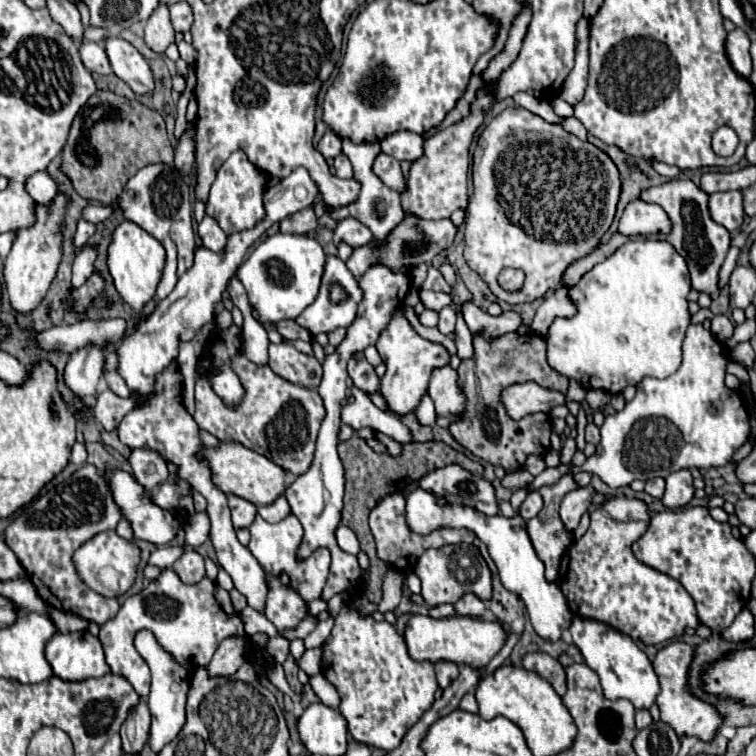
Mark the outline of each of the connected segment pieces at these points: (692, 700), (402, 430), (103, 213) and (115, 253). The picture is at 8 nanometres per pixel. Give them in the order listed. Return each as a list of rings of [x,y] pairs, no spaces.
[[[672,642],[668,646],[664,646],[656,658],[654,658],[654,670],[660,678],[660,686],[662,686],[662,692],[656,700],[658,708],[660,708],[660,718],[662,722],[670,724],[676,734],[682,738],[682,736],[694,736],[694,738],[700,738],[704,742],[710,742],[718,728],[722,726],[722,716],[720,712],[716,710],[714,704],[708,704],[700,698],[696,698],[694,694],[690,694],[688,690],[688,670],[690,670],[690,662],[694,658],[694,646],[686,644],[686,642]]]
[[[352,388],[352,394],[356,398],[354,404],[342,406],[342,412],[340,412],[340,418],[344,424],[348,424],[354,430],[370,426],[374,430],[380,430],[380,432],[392,436],[400,444],[414,440],[412,432],[408,430],[408,426],[402,424],[402,420],[398,420],[394,414],[378,410],[362,390]]]
[[[88,204],[84,210],[82,210],[82,218],[92,222],[92,224],[98,224],[102,220],[106,220],[110,216],[110,208],[104,208],[104,206],[94,206],[94,204]]]
[[[122,222],[112,236],[112,244],[108,250],[108,268],[114,278],[116,290],[122,296],[122,300],[136,312],[140,312],[156,294],[156,286],[162,278],[166,262],[166,252],[164,246],[150,236],[146,230],[142,230],[134,222]]]

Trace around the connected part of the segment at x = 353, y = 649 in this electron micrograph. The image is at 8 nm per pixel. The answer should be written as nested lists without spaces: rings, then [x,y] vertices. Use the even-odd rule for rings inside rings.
[[[344,606],[334,620],[332,634],[328,636],[322,654],[322,674],[338,688],[342,698],[338,710],[348,720],[350,736],[362,744],[386,752],[394,750],[402,742],[406,730],[410,730],[410,726],[414,726],[414,722],[418,722],[418,718],[422,718],[422,714],[432,706],[434,692],[438,690],[432,662],[412,660],[406,650],[406,640],[396,632],[392,624],[386,620],[378,622],[372,616],[360,618],[358,612],[350,606]]]

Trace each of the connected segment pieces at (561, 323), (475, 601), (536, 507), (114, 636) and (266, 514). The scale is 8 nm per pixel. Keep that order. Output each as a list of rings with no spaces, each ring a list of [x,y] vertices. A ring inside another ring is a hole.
[[[628,240],[624,246],[620,246],[606,262],[594,266],[588,274],[584,274],[584,278],[580,280],[580,284],[576,284],[574,288],[570,288],[570,296],[578,306],[578,312],[572,318],[556,318],[552,322],[552,326],[548,328],[546,334],[546,356],[548,356],[548,364],[558,370],[562,376],[576,380],[584,390],[590,388],[598,388],[610,394],[618,394],[622,392],[626,386],[636,386],[642,378],[652,376],[652,378],[666,378],[670,374],[674,374],[680,366],[680,358],[682,358],[682,340],[684,340],[684,332],[690,324],[690,314],[688,314],[688,296],[690,292],[690,276],[688,276],[688,268],[684,258],[668,244],[662,240]]]
[[[464,594],[456,604],[454,604],[456,616],[482,616],[486,606],[480,598],[476,598],[474,594]]]
[[[530,492],[526,496],[526,500],[522,502],[522,506],[520,506],[520,516],[524,520],[530,520],[530,518],[538,516],[538,512],[542,510],[542,506],[544,506],[544,500],[542,500],[540,492]]]
[[[166,568],[148,586],[148,590],[126,598],[118,616],[100,628],[100,642],[104,646],[110,672],[124,676],[142,698],[146,698],[150,692],[150,668],[134,648],[134,634],[138,630],[150,630],[158,638],[158,644],[188,670],[208,666],[222,640],[232,636],[246,638],[244,622],[224,588],[220,588],[214,580],[210,580],[210,590],[202,588],[200,584],[186,586],[172,568]]]
[[[278,496],[272,504],[266,504],[266,506],[260,506],[258,508],[258,514],[266,520],[266,522],[280,522],[282,518],[290,516],[290,504],[286,502],[286,496]]]

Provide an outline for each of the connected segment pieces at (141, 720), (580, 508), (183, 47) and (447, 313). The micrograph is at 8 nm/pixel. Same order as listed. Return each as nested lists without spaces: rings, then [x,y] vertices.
[[[140,702],[132,710],[132,716],[136,720],[136,738],[132,742],[132,752],[142,752],[144,744],[148,742],[148,736],[150,736],[150,710],[148,710],[146,702]]]
[[[584,486],[584,488],[576,488],[564,496],[564,500],[560,504],[560,518],[568,530],[576,530],[582,514],[590,508],[594,494],[596,494],[596,490],[592,486]]]
[[[182,40],[177,44],[180,57],[185,60],[188,64],[192,64],[195,62],[197,57],[197,52],[192,46],[192,44],[189,44]]]
[[[444,306],[440,310],[440,324],[438,324],[438,330],[442,334],[452,334],[454,332],[454,326],[456,326],[456,310],[452,306]]]

